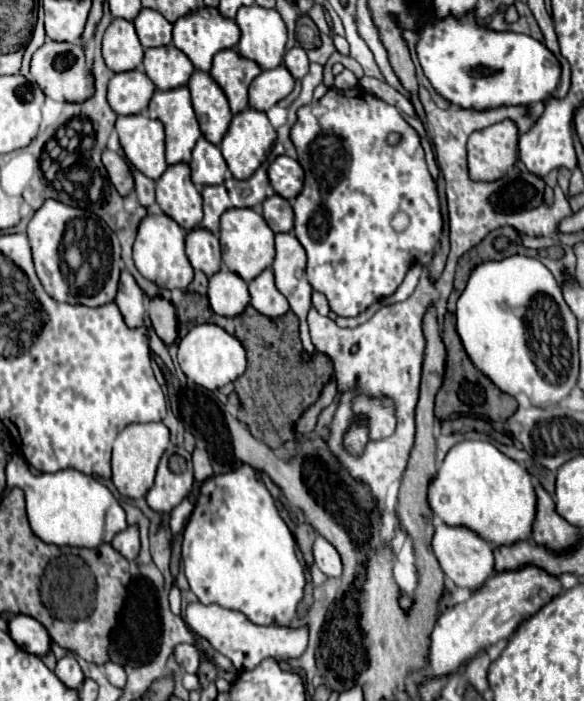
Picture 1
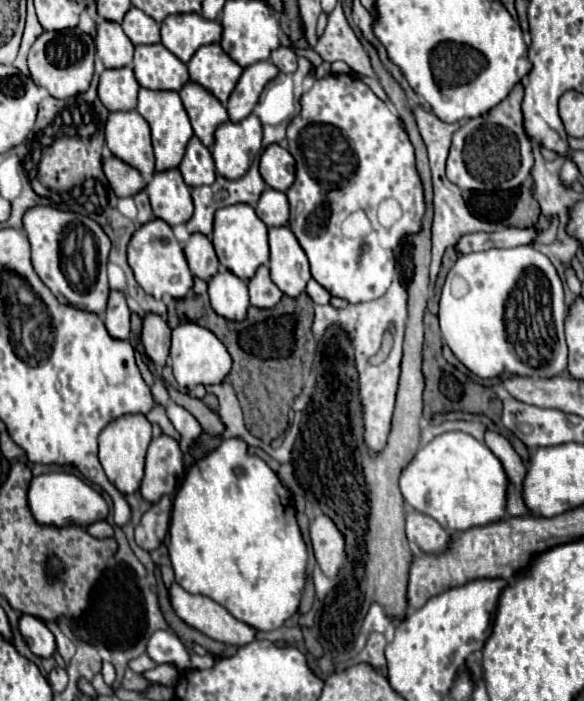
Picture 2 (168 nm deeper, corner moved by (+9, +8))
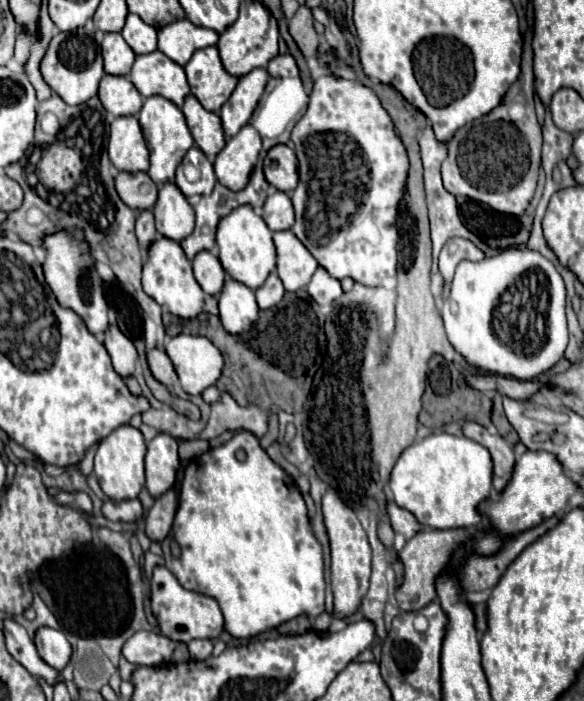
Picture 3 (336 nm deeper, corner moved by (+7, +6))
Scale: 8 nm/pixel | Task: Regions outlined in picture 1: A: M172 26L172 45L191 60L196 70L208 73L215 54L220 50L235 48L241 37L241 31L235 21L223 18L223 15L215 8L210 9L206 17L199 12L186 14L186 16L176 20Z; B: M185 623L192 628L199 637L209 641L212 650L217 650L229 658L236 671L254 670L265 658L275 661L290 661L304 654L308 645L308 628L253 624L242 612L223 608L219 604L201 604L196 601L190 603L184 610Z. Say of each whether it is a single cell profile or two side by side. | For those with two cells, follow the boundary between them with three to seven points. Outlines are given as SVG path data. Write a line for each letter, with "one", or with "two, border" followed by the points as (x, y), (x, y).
A: one
B: one

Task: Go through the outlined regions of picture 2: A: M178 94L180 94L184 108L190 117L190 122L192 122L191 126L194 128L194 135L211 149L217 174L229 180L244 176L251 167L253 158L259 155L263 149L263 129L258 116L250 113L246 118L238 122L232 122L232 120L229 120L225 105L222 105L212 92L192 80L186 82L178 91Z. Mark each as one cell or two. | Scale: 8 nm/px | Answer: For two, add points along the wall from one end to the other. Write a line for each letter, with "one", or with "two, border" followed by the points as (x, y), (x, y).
A: two, border (228, 120), (224, 121), (214, 131), (211, 147)

